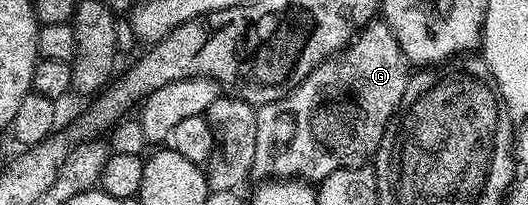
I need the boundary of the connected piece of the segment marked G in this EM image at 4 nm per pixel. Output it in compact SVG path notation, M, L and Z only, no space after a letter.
M372 21L366 28L360 30L354 41L344 46L338 54L332 54L330 58L325 59L317 68L313 68L313 72L309 72L309 76L305 76L305 80L291 95L256 109L257 144L253 148L253 160L251 161L251 169L249 171L250 177L252 179L254 177L259 178L258 180L302 180L308 184L318 184L323 181L325 176L329 176L338 170L344 170L346 166L364 165L378 150L383 134L387 130L387 125L391 122L391 118L401 104L401 96L405 96L408 77L409 63L407 57L403 55L401 48L397 44L395 33L393 33L386 21Z

